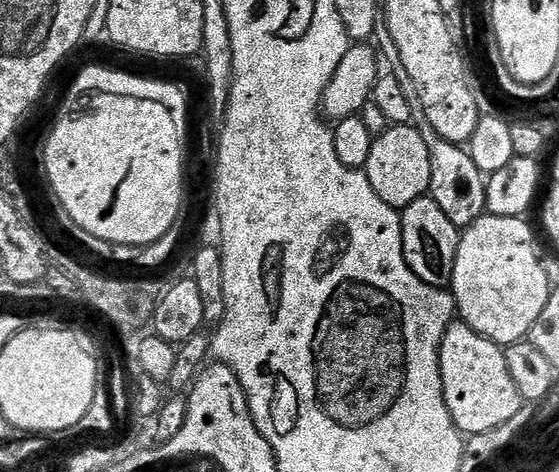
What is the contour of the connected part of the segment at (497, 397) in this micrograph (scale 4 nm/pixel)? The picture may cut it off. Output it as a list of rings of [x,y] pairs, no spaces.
[[[469,325],[448,326],[440,344],[440,370],[446,407],[461,434],[471,435],[499,427],[521,407],[518,387],[514,387],[514,379],[510,379],[503,348],[478,335]]]

